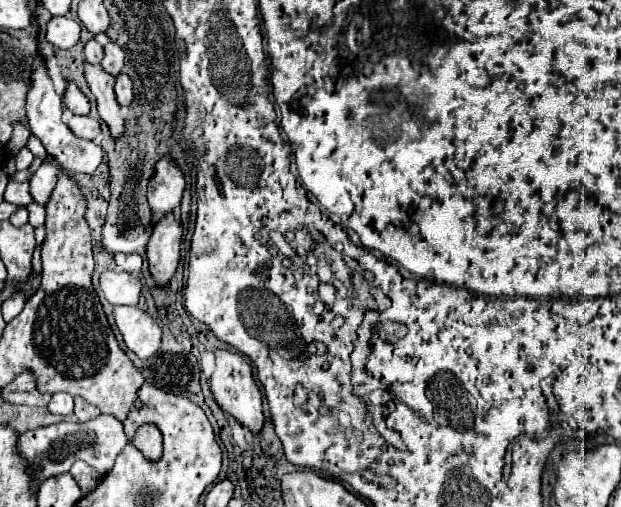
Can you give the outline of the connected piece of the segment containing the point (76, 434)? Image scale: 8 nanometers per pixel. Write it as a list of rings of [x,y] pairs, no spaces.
[[[100,414],[98,418],[84,422],[84,424],[60,422],[60,424],[52,424],[46,428],[36,428],[36,430],[24,432],[18,436],[16,450],[26,458],[28,472],[32,474],[34,490],[38,490],[44,480],[58,476],[62,472],[68,472],[76,460],[84,460],[84,462],[92,464],[98,472],[106,474],[114,466],[116,456],[120,454],[120,450],[126,444],[128,444],[128,438],[122,430],[122,422],[118,422],[112,416]]]

